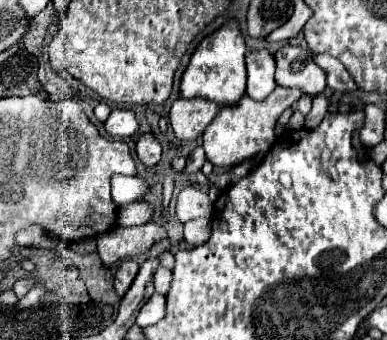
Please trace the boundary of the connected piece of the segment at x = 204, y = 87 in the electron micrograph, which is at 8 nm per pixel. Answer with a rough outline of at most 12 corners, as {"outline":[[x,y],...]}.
{"outline":[[236,23],[208,35],[182,75],[180,97],[220,107],[246,89]]}

